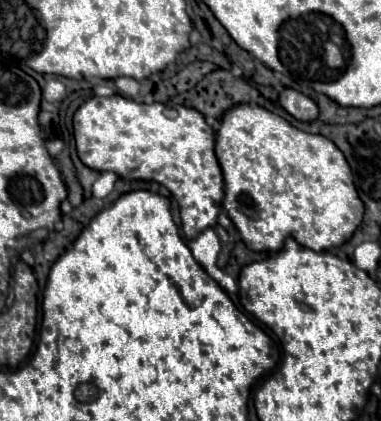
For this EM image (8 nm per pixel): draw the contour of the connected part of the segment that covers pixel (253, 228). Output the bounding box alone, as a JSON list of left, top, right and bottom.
[215,104,363,252]

